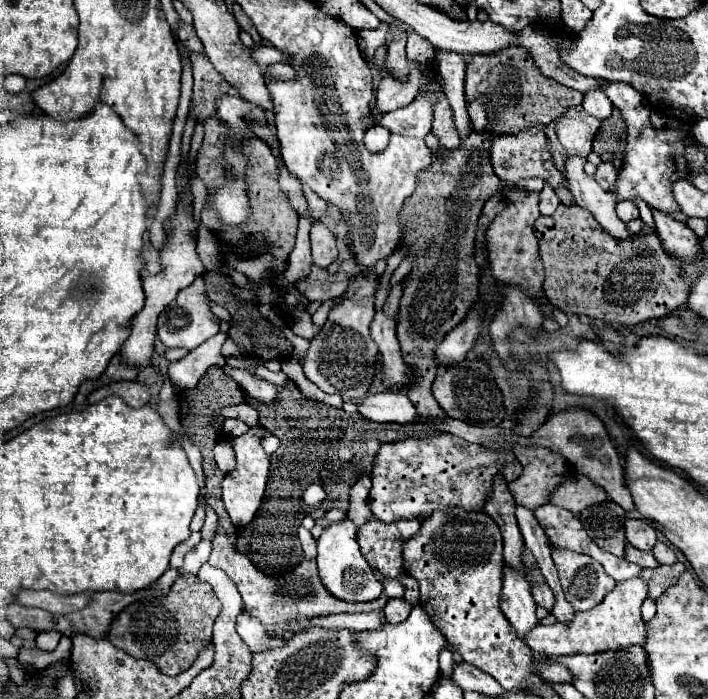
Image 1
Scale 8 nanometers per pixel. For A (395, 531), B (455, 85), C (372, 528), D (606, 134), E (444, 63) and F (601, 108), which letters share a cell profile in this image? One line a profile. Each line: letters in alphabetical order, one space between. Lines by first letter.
A C
B E
D
F

